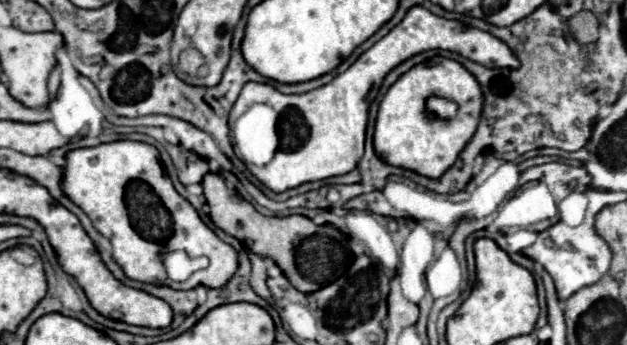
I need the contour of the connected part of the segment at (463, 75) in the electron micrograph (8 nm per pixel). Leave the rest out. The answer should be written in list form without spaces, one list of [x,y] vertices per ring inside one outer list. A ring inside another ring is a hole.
[[[442,59],[436,65],[428,63],[414,65],[388,89],[388,93],[380,103],[374,131],[374,151],[388,165],[404,167],[420,175],[438,179],[454,165],[460,151],[466,147],[466,143],[478,129],[482,103],[484,95],[482,89],[478,87],[478,81],[456,59]],[[432,93],[454,99],[460,105],[460,111],[452,121],[426,119],[424,103]]]

